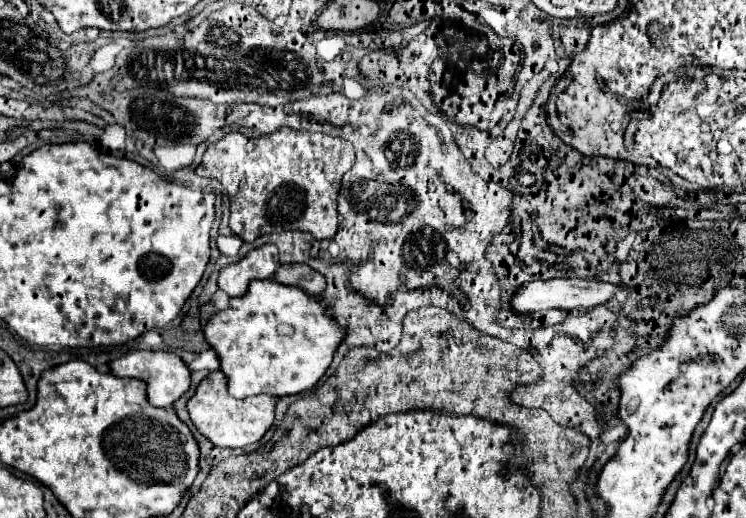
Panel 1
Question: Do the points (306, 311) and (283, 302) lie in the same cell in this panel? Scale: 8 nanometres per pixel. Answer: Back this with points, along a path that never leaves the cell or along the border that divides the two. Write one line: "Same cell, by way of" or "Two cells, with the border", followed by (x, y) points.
Same cell, by way of (297, 300)

